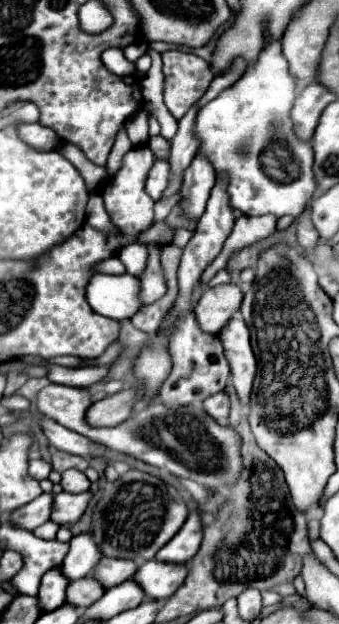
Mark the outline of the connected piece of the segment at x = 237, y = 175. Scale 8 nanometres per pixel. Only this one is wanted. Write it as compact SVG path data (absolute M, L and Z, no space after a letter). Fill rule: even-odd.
M265 30L265 48L257 62L247 68L247 74L243 74L235 86L227 88L197 114L195 128L201 138L199 152L215 162L217 172L229 176L227 192L231 196L231 206L245 216L299 216L309 198L317 192L313 146L311 142L299 140L293 130L291 108L295 98L297 84L289 74L281 42L271 40Z

